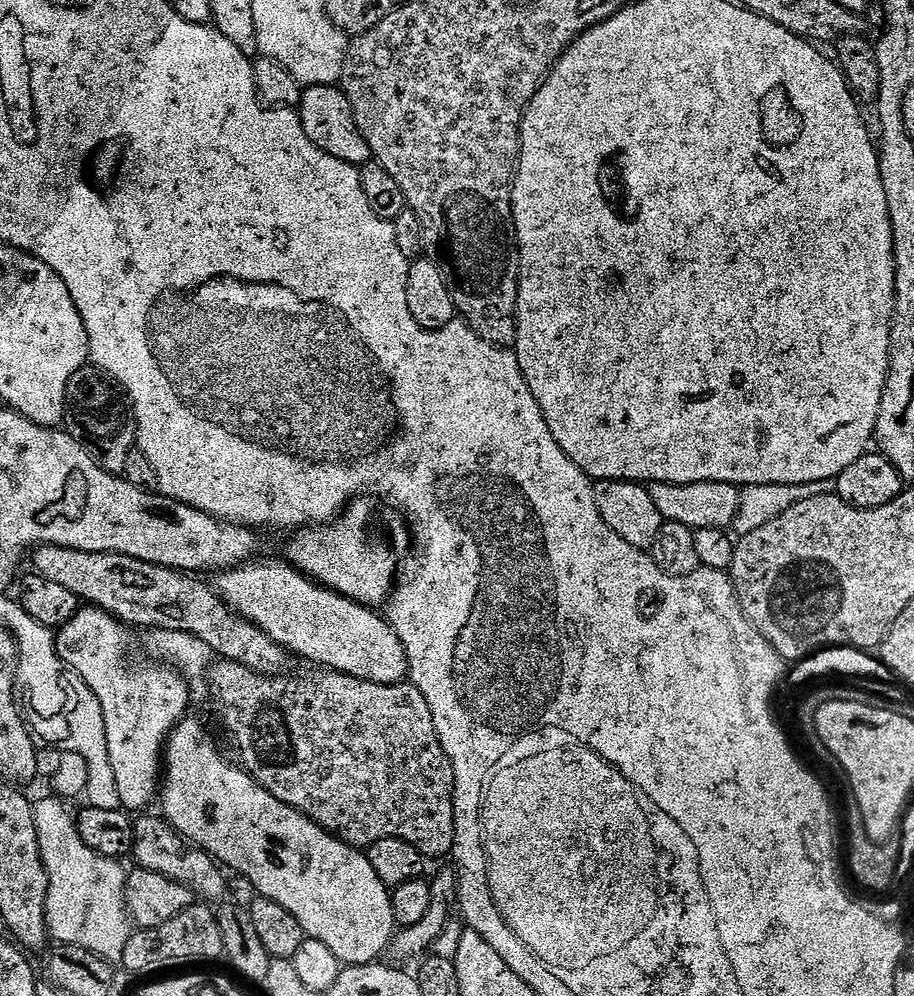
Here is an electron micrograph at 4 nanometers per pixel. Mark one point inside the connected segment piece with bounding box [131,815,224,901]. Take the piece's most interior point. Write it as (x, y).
(158, 846)

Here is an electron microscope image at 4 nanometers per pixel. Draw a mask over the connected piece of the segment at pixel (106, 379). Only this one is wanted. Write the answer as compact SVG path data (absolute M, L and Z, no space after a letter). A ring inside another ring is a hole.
M95 366L79 368L70 378L66 386L62 428L80 443L90 458L94 458L98 467L113 474L123 473L126 458L138 444L132 401L110 373Z

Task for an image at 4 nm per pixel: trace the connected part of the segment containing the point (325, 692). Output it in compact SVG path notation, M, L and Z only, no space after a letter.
M223 658L217 659L209 667L207 687L212 687L212 700L220 711L220 720L224 723L237 754L240 755L239 763L244 771L253 776L274 798L278 798L286 806L297 808L302 815L310 817L319 828L326 829L331 836L337 836L353 848L366 850L382 838L402 838L413 844L426 858L447 857L454 846L456 833L456 779L450 758L438 738L438 730L434 726L434 718L426 698L411 682L375 684L369 680L347 676L345 672L333 672L323 666L316 666L311 670L313 672L300 672L297 676L269 674L255 672L252 668Z

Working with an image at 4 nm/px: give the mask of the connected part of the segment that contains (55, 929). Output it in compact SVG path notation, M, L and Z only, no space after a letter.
M37 799L34 804L40 857L44 860L44 869L48 871L48 931L51 939L61 944L77 944L106 961L119 962L130 935L128 911L124 909L125 869L120 869L121 865L117 861L90 850L76 829L73 813L71 816L59 799L51 799Z

